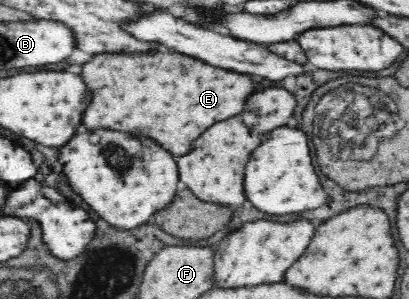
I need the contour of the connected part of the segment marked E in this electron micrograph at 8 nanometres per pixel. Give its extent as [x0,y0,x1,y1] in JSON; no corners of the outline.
[81,54,255,156]

